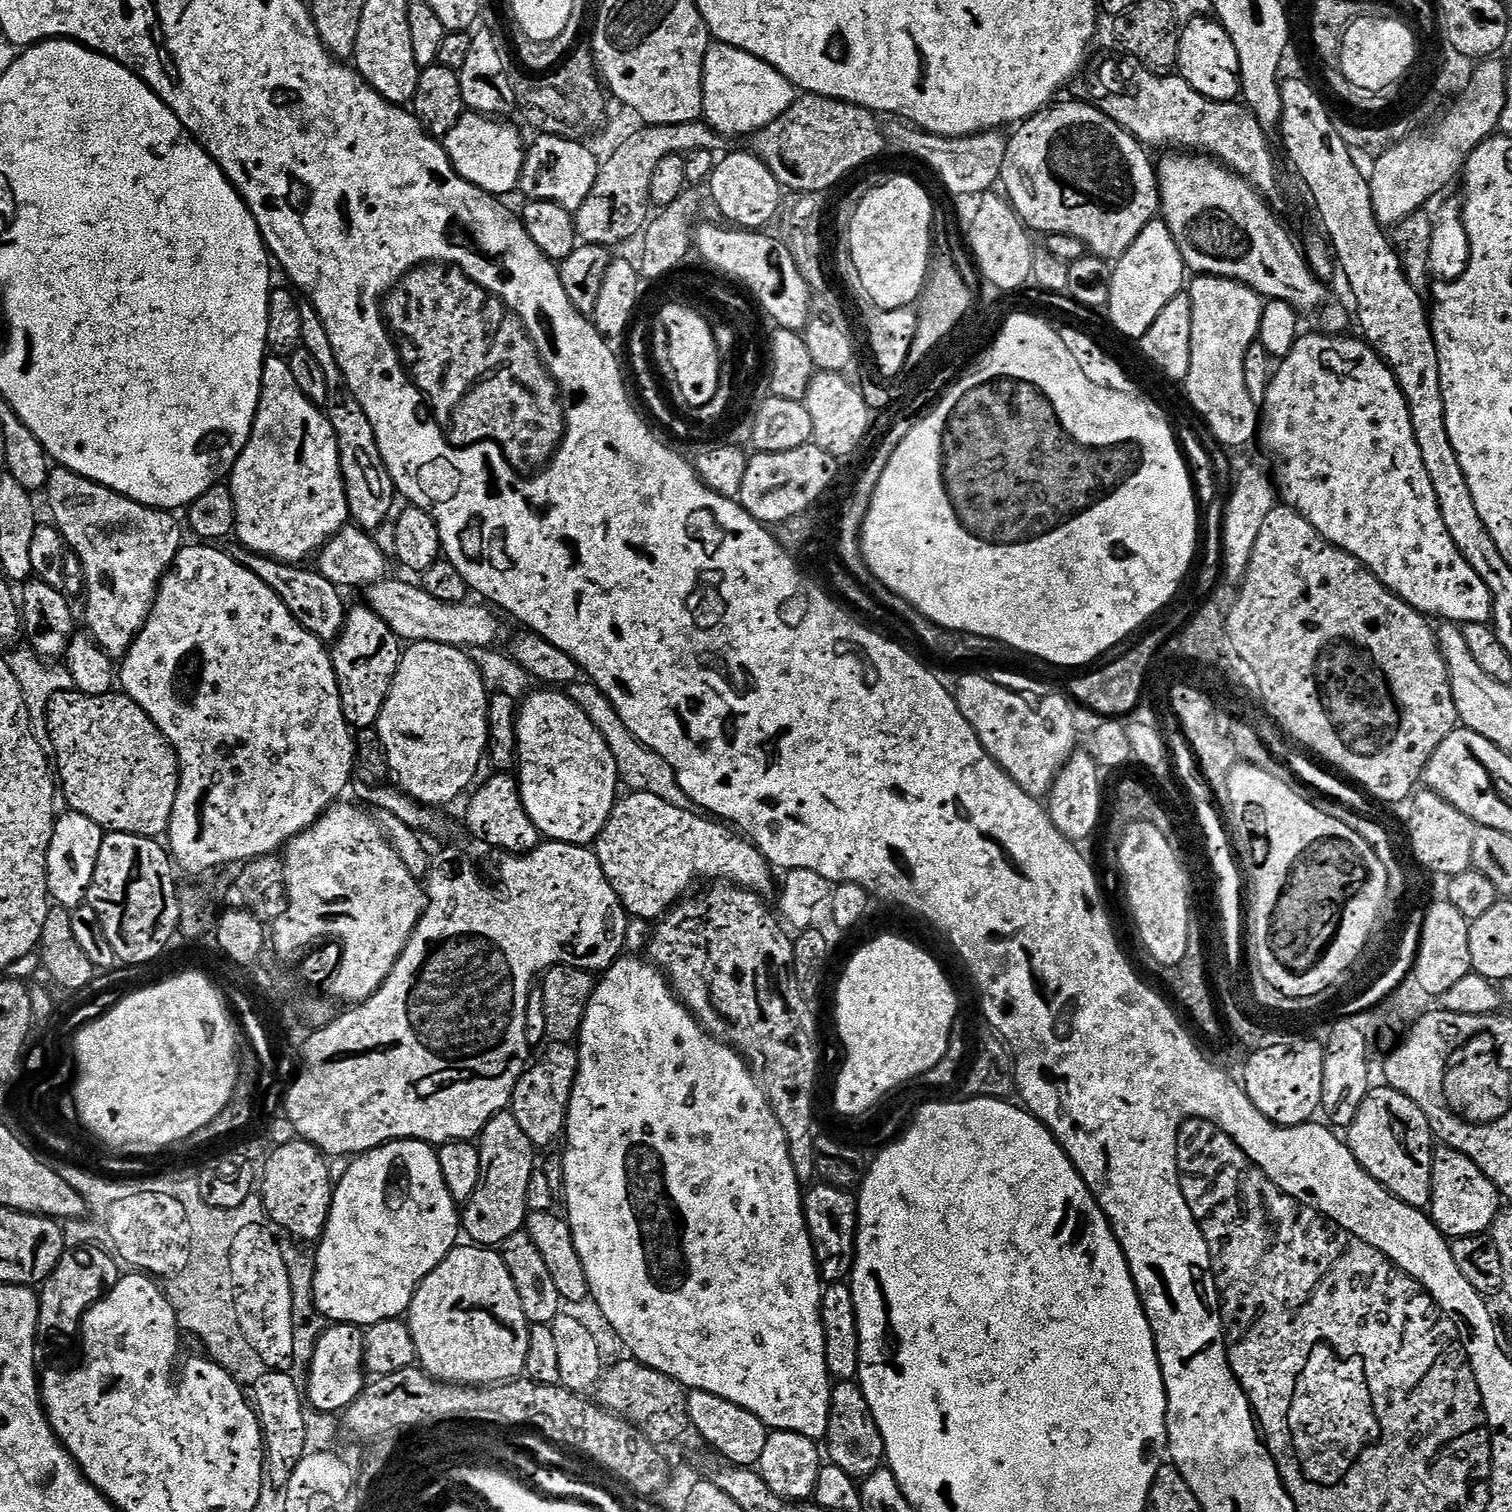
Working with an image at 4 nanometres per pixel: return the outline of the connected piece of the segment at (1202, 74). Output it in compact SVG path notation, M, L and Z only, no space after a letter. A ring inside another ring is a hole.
M1211 15L1196 16L1181 27L1178 75L1211 100L1235 101L1241 95L1238 50L1234 50L1234 42L1219 20Z

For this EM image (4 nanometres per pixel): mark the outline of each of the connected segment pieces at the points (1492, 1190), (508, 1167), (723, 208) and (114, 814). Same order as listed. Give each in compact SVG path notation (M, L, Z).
M1437 1147L1432 1153L1434 1166L1432 1167L1432 1203L1430 1205L1430 1219L1445 1237L1479 1236L1487 1233L1496 1221L1496 1216L1502 1211L1502 1197L1497 1188L1478 1170L1478 1166L1469 1156L1463 1156L1453 1148Z
M511 1110L500 1112L486 1122L478 1137L478 1147L482 1162L480 1181L468 1203L463 1205L462 1232L477 1246L502 1246L506 1238L525 1227L529 1214L526 1186L530 1186L530 1174L537 1167L538 1157Z
M732 152L729 156L721 155L712 171L710 189L716 208L729 220L729 225L740 230L764 230L768 223L775 221L782 211L781 184L755 152Z
M71 691L59 692L50 698L48 703L48 739L52 741L52 749L56 752L54 761L55 767L60 767L58 772L59 787L66 794L66 802L69 809L78 814L86 814L90 822L94 822L98 827L104 829L105 833L125 832L130 835L140 835L153 838L160 838L165 835L170 826L170 818L174 810L174 802L178 798L178 786L180 785L180 760L176 756L176 751L172 748L171 742L158 730L155 722L134 702L129 696L123 694L109 694L107 696L87 696L85 692Z

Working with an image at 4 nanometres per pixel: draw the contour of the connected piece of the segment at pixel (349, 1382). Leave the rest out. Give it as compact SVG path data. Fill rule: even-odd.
M355 1324L325 1327L314 1346L312 1365L307 1368L306 1400L317 1412L343 1413L358 1398L366 1383L364 1371L364 1328Z

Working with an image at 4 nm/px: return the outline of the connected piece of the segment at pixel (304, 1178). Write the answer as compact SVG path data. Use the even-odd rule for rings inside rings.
M299 1138L286 1142L286 1146L275 1146L267 1159L263 1161L264 1177L258 1180L258 1195L264 1201L264 1210L267 1219L272 1219L284 1232L289 1232L296 1240L319 1241L320 1235L330 1214L332 1205L332 1189L334 1187L334 1175L328 1169L329 1157L319 1152L308 1140Z

